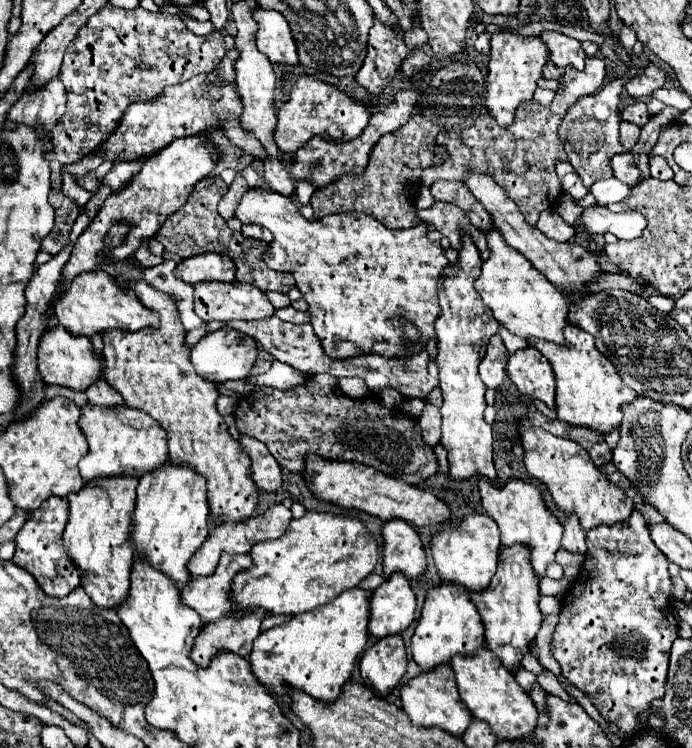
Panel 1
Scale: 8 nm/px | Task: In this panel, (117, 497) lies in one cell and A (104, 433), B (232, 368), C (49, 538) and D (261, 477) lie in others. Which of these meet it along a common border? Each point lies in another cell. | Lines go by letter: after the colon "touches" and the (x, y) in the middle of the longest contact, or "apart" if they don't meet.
A: touches (113, 475)
B: apart
C: touches (64, 546)
D: apart

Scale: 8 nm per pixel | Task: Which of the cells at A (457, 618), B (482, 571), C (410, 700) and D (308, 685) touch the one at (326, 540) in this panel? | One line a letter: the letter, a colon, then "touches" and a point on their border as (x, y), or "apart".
A: apart
B: apart
C: apart
D: touches (325, 603)

